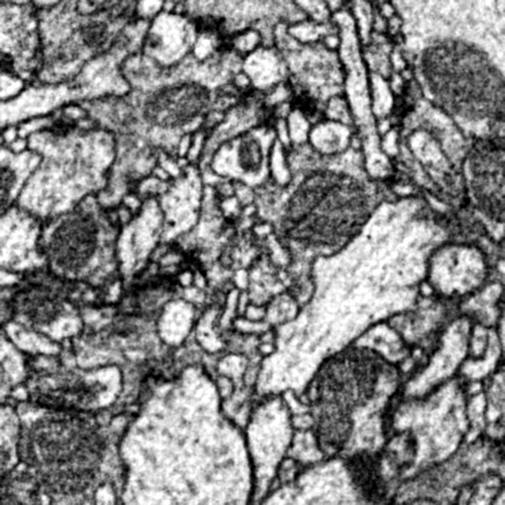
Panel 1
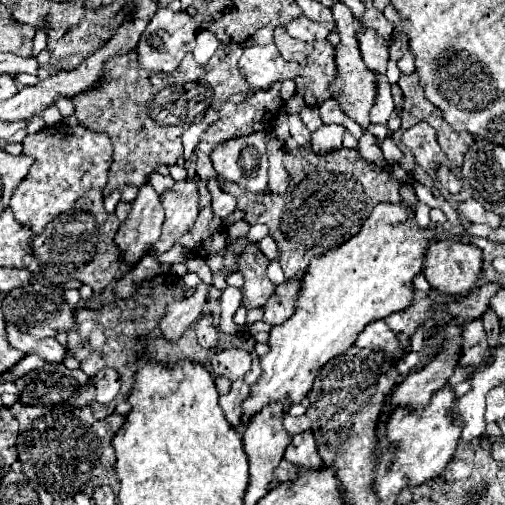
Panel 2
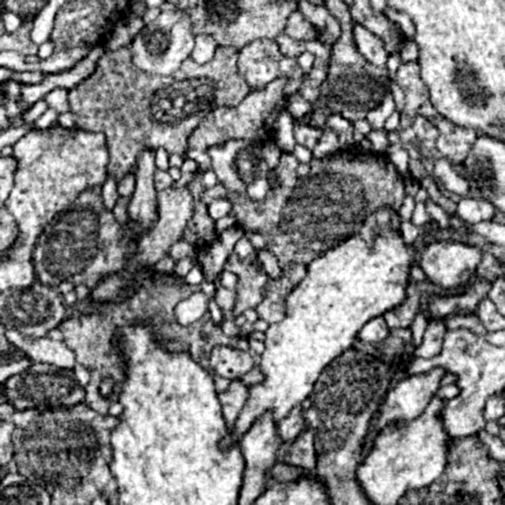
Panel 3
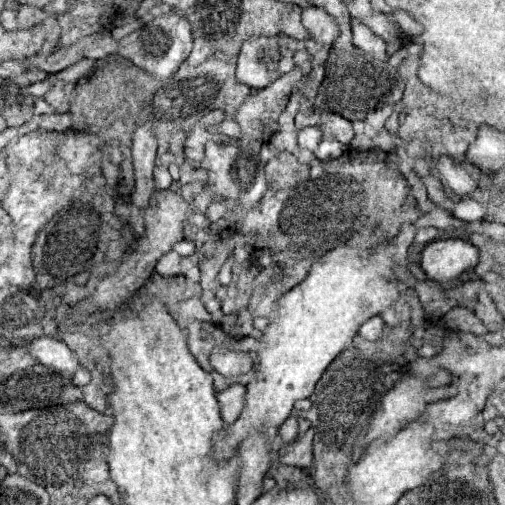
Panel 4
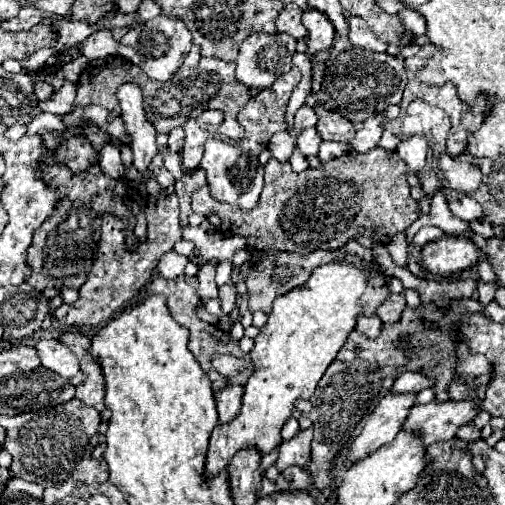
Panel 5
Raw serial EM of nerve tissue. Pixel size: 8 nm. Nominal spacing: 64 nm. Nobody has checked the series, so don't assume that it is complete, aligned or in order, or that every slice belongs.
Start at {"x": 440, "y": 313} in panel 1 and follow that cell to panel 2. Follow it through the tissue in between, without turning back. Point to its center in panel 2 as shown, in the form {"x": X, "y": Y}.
{"x": 414, "y": 316}

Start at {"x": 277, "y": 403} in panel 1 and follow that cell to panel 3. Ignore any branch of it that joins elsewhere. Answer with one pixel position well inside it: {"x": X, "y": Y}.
{"x": 260, "y": 446}

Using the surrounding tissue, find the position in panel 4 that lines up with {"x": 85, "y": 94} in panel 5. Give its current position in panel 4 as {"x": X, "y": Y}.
{"x": 85, "y": 94}

